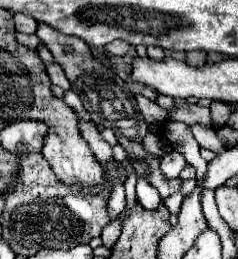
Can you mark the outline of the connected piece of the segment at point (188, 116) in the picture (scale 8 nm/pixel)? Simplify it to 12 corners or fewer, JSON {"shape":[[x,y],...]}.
{"shape":[[174,99],[172,121],[210,123],[210,109]]}

